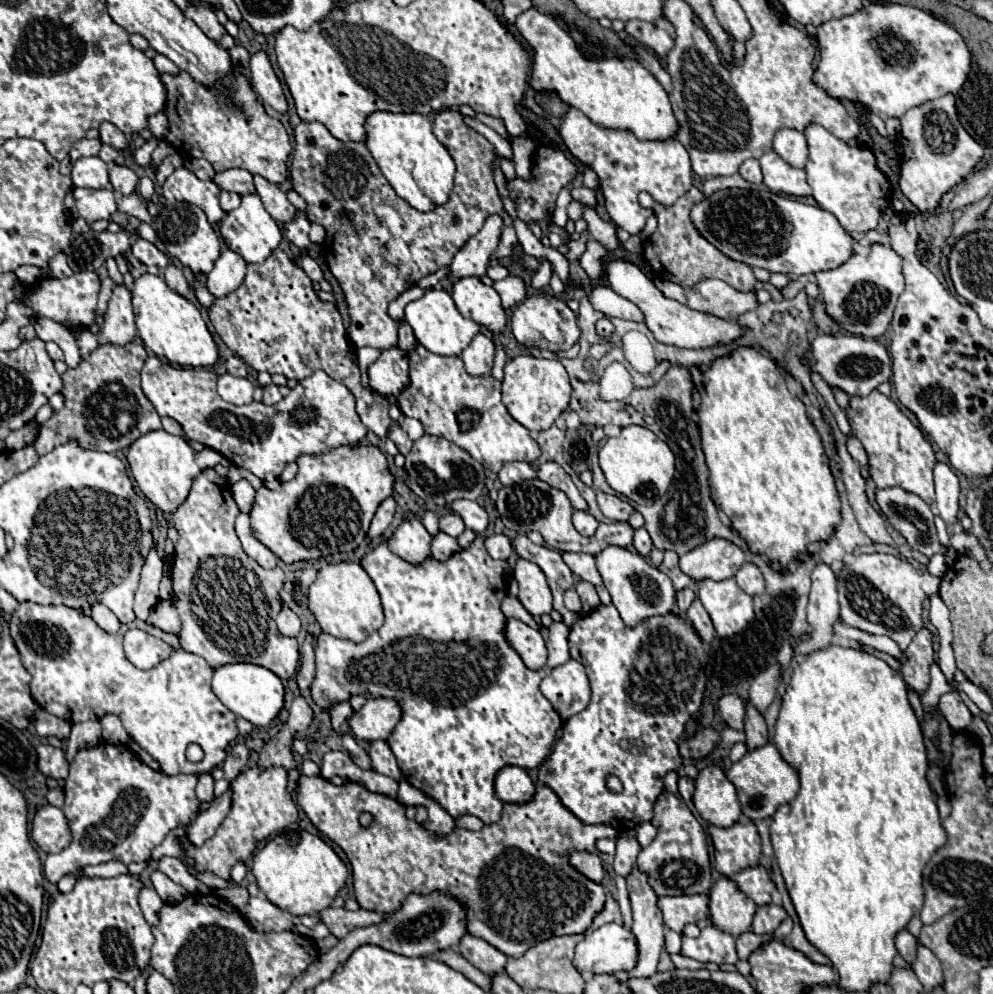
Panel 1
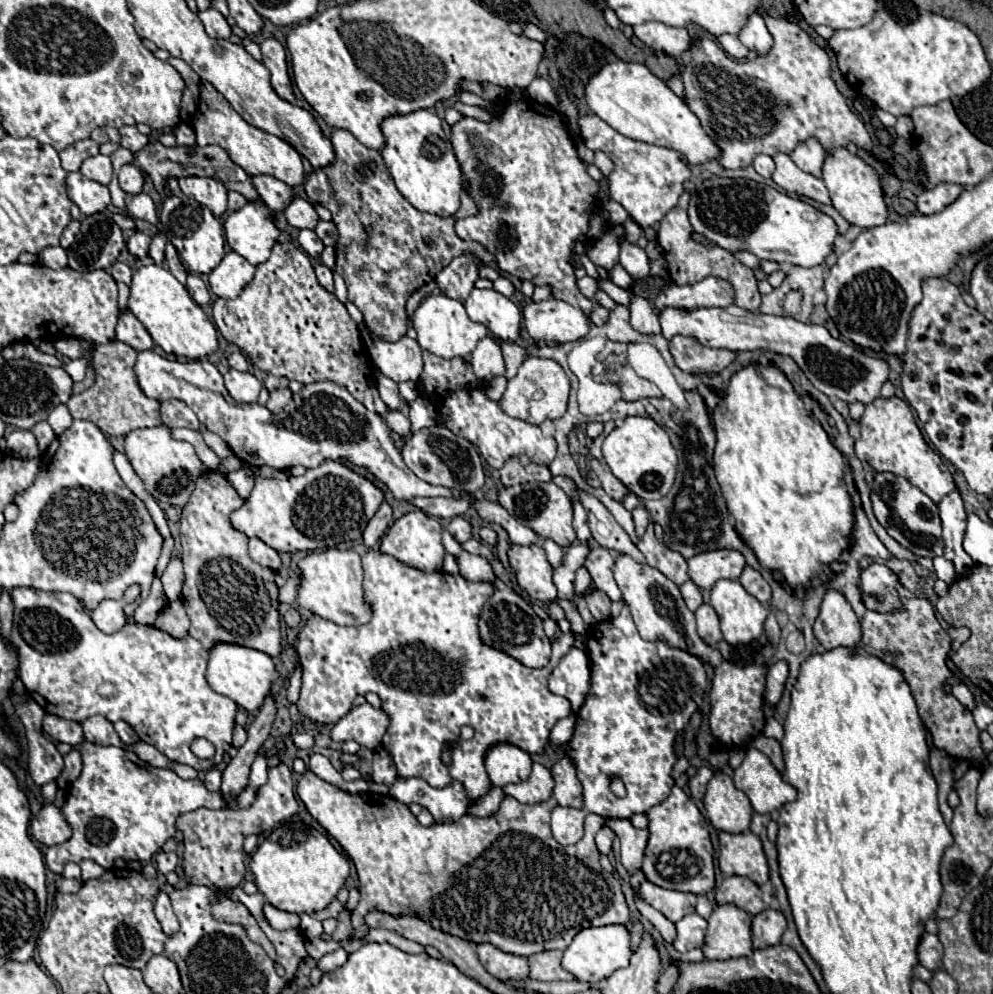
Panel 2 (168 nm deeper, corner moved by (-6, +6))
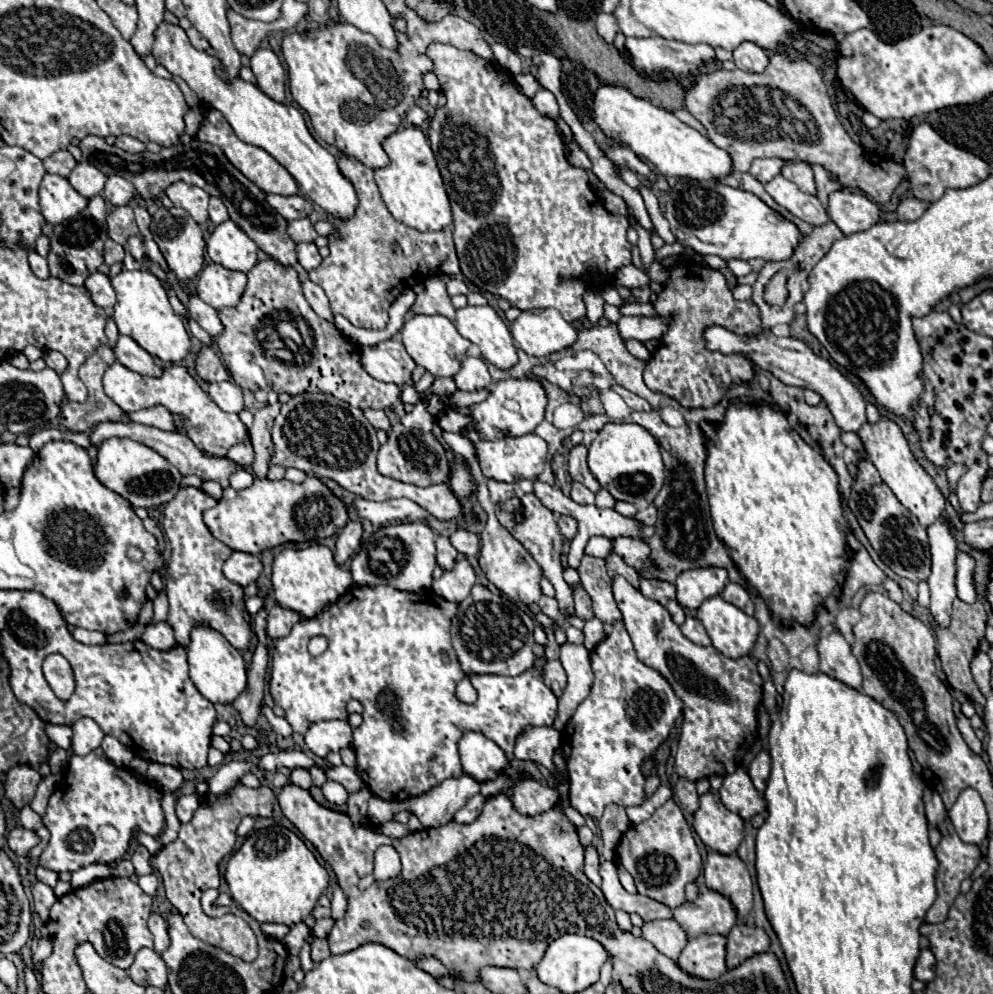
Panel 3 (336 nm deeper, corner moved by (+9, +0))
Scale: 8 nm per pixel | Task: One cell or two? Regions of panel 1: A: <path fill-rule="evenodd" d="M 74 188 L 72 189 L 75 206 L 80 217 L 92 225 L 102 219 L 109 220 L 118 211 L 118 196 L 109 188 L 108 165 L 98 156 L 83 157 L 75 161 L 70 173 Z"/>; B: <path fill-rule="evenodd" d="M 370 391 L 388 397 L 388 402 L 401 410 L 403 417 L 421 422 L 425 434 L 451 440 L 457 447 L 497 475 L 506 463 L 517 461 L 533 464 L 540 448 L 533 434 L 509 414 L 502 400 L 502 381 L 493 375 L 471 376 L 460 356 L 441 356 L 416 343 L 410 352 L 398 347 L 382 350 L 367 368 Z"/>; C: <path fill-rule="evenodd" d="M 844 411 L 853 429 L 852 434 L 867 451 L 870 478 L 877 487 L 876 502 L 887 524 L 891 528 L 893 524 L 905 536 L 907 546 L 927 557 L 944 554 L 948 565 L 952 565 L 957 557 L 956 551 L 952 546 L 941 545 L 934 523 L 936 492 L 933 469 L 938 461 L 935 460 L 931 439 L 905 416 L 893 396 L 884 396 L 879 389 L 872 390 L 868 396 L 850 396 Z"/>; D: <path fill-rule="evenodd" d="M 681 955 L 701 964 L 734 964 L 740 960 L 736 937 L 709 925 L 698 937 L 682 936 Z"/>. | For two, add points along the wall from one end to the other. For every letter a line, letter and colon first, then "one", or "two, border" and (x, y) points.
A: two, border (74, 187), (91, 187), (108, 188)
B: two, border (407, 353), (408, 382), (397, 393), (391, 394), (388, 397)
C: two, border (877, 489), (899, 486), (907, 491), (916, 493), (932, 506)
D: one

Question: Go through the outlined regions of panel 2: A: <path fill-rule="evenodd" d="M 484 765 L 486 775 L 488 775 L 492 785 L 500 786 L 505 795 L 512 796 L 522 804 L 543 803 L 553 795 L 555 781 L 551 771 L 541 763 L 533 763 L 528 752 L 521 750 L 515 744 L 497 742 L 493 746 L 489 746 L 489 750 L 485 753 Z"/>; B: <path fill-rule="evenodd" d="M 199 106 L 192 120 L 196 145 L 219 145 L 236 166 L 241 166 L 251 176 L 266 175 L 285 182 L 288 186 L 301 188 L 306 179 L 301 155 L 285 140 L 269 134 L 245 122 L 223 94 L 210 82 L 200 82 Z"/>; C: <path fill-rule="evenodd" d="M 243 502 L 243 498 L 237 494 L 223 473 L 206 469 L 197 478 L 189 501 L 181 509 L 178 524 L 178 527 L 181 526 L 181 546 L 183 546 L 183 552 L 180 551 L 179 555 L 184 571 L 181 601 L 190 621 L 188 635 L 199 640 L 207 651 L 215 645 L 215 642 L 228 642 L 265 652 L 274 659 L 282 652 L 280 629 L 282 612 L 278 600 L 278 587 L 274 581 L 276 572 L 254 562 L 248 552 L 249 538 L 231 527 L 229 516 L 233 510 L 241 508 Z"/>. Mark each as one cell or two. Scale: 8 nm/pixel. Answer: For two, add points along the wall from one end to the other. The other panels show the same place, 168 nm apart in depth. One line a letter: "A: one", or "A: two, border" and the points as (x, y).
A: two, border (533, 763), (525, 779), (516, 783), (507, 783), (502, 789)
B: one
C: one

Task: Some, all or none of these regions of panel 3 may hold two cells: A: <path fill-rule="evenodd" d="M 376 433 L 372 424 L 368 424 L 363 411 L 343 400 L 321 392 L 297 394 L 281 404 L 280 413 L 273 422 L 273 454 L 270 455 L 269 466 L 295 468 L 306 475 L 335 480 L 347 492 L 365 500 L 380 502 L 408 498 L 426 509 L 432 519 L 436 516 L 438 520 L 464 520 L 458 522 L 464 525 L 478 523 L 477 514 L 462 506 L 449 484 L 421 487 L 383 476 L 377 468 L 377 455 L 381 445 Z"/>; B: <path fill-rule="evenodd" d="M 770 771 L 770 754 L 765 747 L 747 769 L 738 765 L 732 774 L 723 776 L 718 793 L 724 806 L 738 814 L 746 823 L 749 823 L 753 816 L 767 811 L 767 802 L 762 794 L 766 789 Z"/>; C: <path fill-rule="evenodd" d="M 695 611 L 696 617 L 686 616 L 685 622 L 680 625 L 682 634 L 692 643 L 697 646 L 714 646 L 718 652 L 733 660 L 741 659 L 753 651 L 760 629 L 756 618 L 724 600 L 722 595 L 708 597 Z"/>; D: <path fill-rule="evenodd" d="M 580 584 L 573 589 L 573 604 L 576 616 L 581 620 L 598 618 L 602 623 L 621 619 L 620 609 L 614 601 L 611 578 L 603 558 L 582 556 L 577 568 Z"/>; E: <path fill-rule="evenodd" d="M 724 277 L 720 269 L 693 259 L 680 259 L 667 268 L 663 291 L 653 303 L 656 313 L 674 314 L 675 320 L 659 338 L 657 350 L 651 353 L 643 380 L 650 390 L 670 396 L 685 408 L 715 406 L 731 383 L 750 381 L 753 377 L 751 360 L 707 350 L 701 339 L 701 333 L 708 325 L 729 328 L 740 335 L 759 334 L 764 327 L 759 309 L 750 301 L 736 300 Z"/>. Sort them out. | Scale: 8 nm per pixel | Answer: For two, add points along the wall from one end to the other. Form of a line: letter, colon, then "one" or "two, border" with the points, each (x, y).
A: one
B: two, border (747, 768), (751, 782), (761, 794)
C: two, border (696, 616), (703, 625), (711, 644)
D: two, border (580, 583), (590, 599), (594, 616)
E: one

